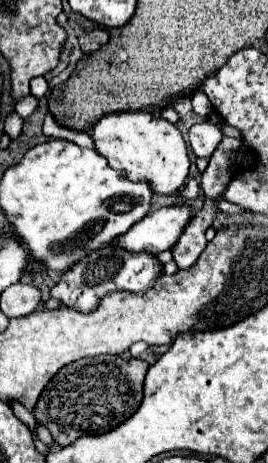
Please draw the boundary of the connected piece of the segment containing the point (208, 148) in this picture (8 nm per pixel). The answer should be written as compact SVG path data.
M210 120L190 128L190 146L198 158L210 158L222 138L222 124L212 124Z

